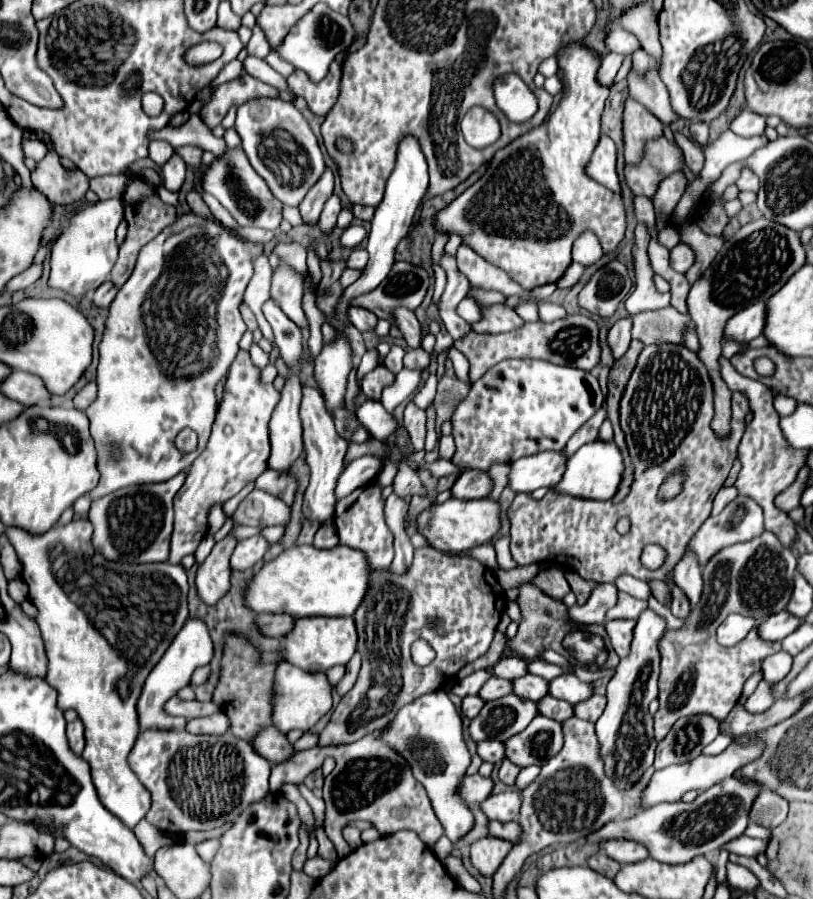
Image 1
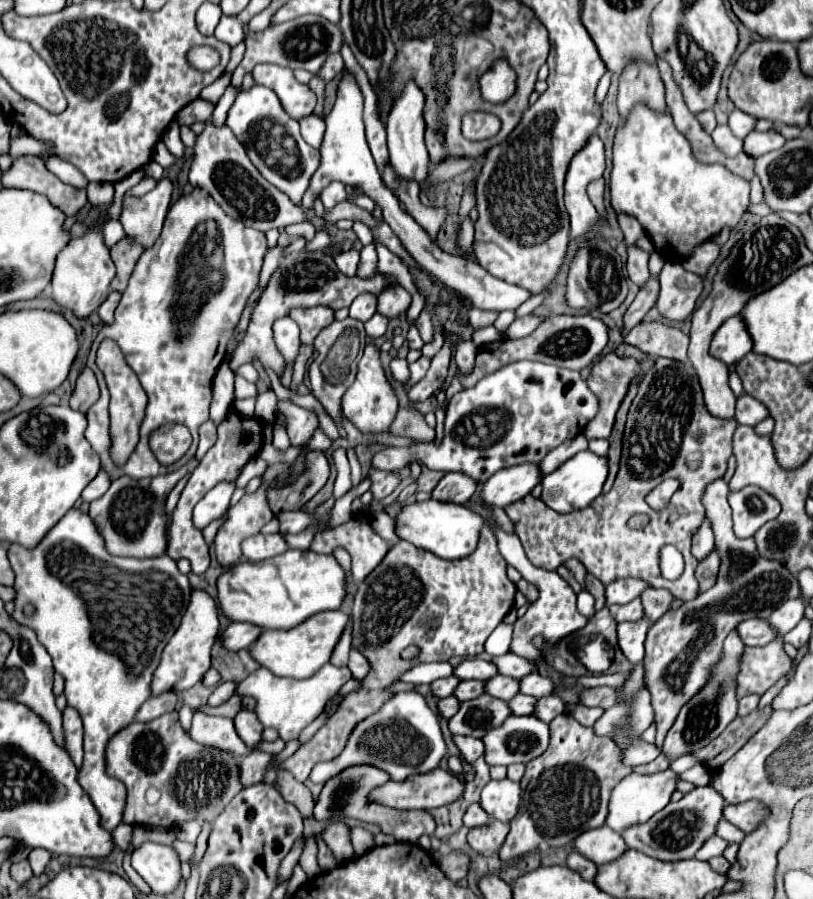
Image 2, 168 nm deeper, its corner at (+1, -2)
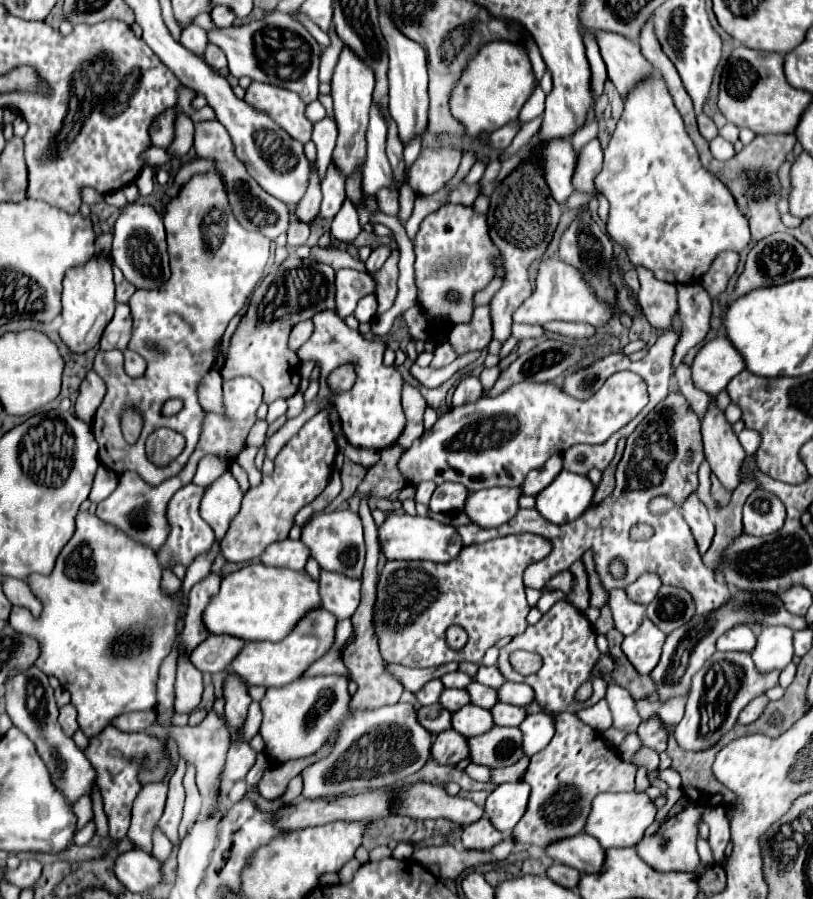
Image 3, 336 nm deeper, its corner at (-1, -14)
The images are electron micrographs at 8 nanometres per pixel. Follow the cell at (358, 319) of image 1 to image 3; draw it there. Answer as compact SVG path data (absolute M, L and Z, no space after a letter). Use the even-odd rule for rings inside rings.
M366 295L358 301L358 307L354 311L354 317L360 323L370 323L376 317L376 295Z

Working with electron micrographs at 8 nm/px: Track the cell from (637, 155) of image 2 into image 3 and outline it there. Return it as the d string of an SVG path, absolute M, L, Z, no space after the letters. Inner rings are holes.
M658 73L626 97L620 123L604 149L604 167L596 177L596 191L610 201L608 235L628 251L632 265L642 265L658 279L674 285L698 281L720 251L742 251L750 241L746 217L726 183L702 167L698 151L684 129L684 121Z

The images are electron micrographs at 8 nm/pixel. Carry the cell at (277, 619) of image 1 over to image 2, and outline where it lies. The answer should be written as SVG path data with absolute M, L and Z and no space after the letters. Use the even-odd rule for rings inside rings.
M232 621L226 629L222 629L218 639L220 639L224 649L240 651L240 649L248 649L254 643L254 639L258 639L260 633L262 633L262 629L254 627L252 623L236 623L236 621Z

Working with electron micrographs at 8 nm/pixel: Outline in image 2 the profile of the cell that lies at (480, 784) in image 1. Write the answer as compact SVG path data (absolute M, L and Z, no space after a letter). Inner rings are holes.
M436 767L428 773L410 775L408 779L404 779L400 783L386 781L384 785L370 791L370 803L378 803L384 807L392 807L392 809L434 809L434 807L452 803L454 799L458 799L462 795L462 791L464 791L464 783L456 775Z

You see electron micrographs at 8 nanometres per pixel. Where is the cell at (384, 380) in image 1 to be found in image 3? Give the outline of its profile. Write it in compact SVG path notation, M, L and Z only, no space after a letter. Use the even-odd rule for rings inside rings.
M320 311L314 315L312 321L314 321L314 335L308 339L308 343L304 343L296 351L296 355L302 363L314 361L316 365L320 365L320 393L310 405L306 405L304 413L300 413L298 417L302 421L308 421L310 417L314 417L322 409L320 403L334 399L334 405L338 407L342 431L344 431L350 445L364 447L364 449L376 449L376 451L382 451L382 449L394 445L398 435L404 429L404 423L406 423L406 417L402 411L404 381L402 381L400 371L394 365L384 367L382 355L384 355L386 345L380 339L364 339L358 331L348 329L346 323L334 311ZM346 361L356 363L358 379L354 383L352 391L332 395L330 389L326 387L326 377L332 369L336 369L338 365L342 365Z

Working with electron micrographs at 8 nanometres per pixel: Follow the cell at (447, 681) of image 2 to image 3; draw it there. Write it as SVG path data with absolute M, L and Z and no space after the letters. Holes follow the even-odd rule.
M432 679L432 681L428 681L428 683L424 685L422 691L416 693L416 699L418 699L422 705L434 705L434 703L438 703L442 691L444 691L444 685L440 683L440 679Z

